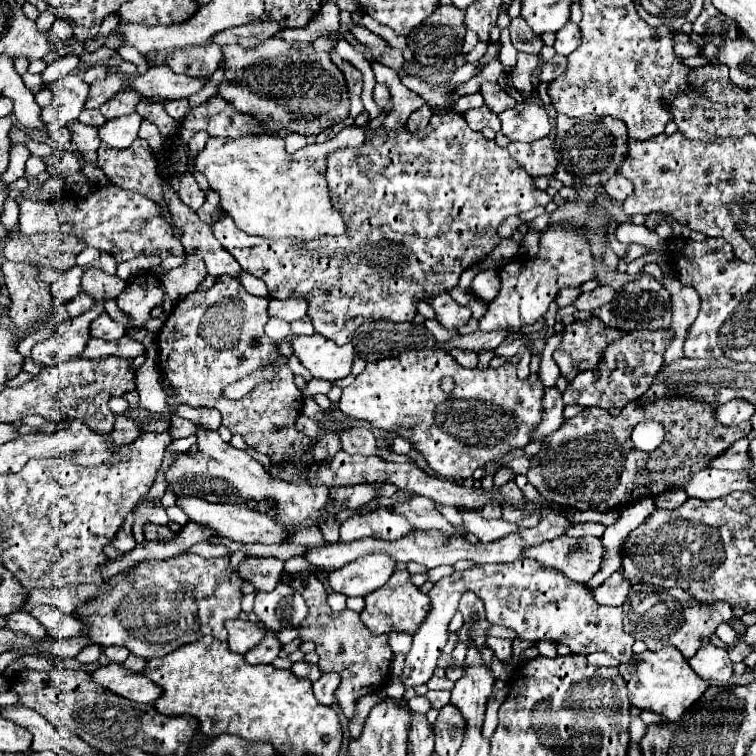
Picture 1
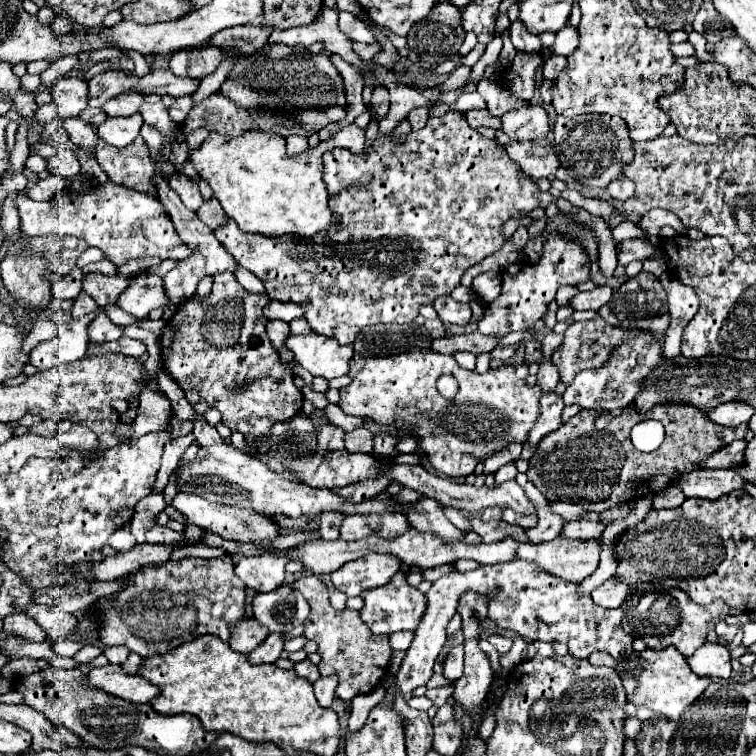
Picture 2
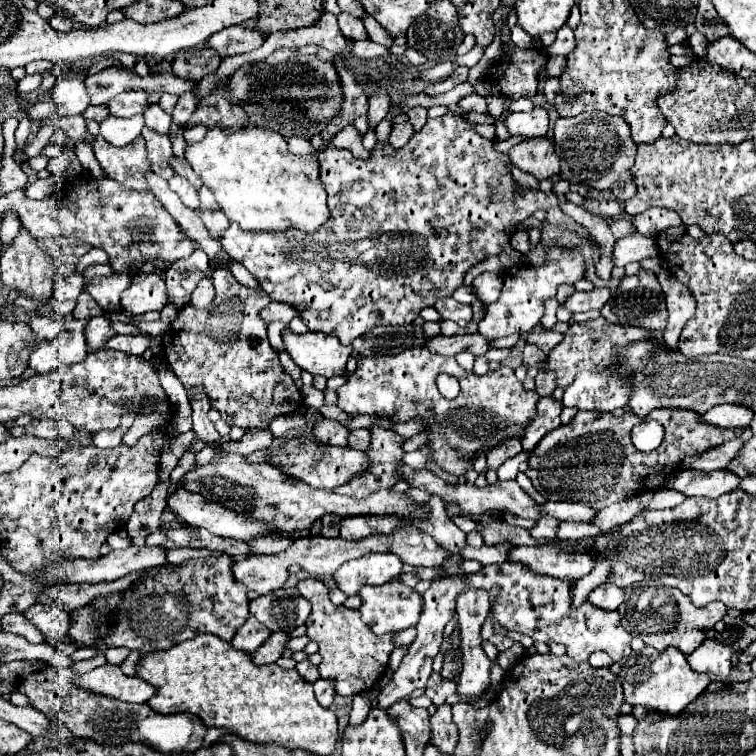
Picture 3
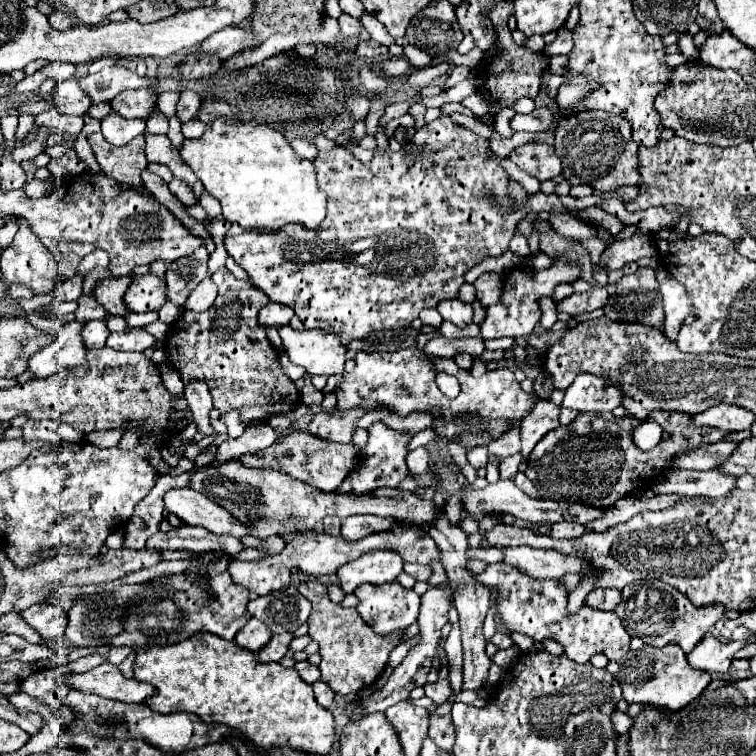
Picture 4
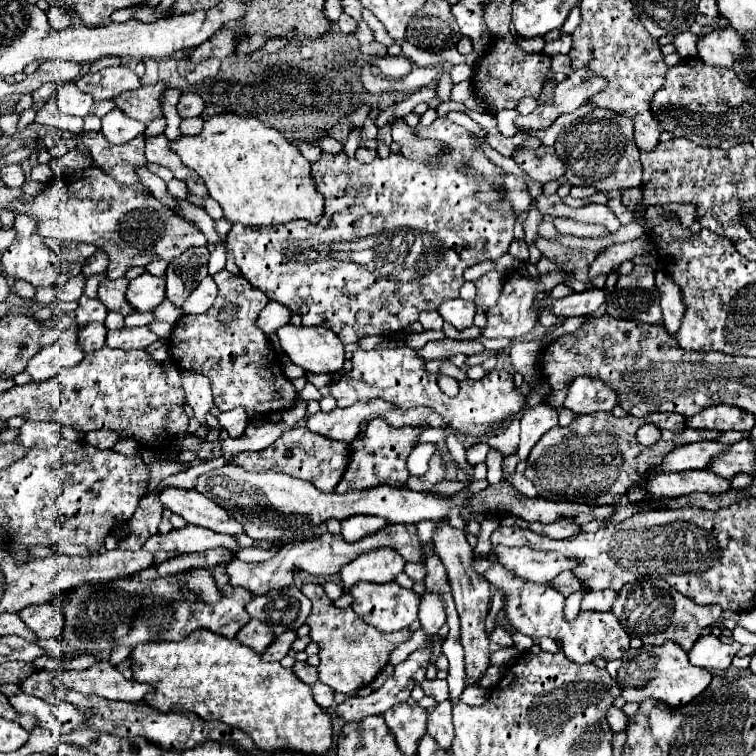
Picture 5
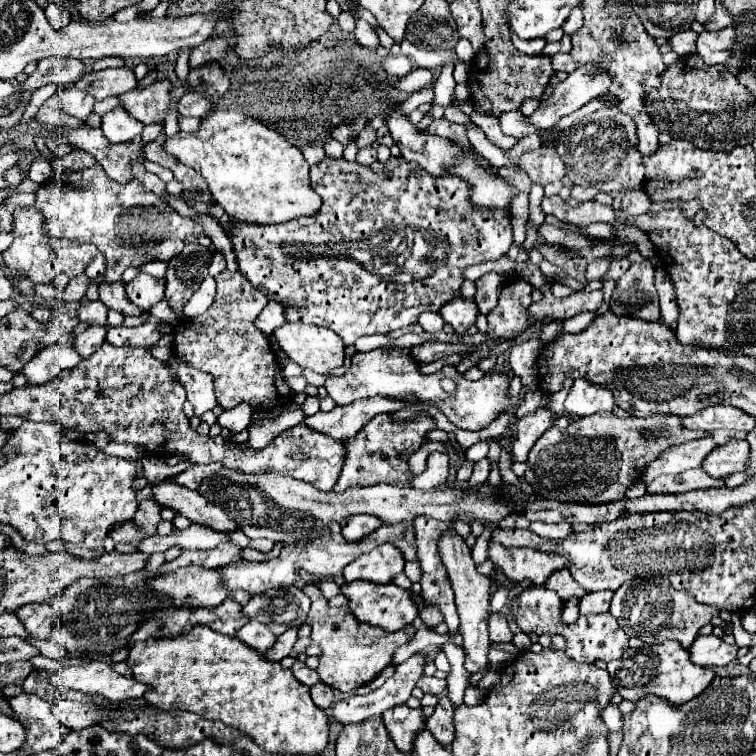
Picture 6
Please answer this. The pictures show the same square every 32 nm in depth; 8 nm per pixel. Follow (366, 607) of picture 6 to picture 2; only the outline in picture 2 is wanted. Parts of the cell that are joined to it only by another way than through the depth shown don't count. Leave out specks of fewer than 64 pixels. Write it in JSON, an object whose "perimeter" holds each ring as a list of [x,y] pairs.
{"perimeter":[[[400,572],[400,576],[394,576],[388,584],[380,588],[364,590],[364,608],[360,610],[362,622],[374,632],[374,634],[392,634],[398,630],[414,630],[420,622],[420,616],[426,608],[426,598],[422,592],[406,584],[406,574]]]}

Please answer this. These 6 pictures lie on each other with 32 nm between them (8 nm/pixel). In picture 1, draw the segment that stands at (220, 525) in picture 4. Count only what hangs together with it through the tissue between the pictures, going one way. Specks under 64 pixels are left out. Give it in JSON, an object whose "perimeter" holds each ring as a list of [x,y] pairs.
{"perimeter":[[[178,496],[176,506],[186,512],[190,522],[202,524],[218,532],[222,538],[230,538],[236,542],[262,542],[262,544],[278,544],[288,536],[288,532],[268,514],[260,514],[258,510],[246,508],[246,506],[236,506],[236,504],[210,504],[204,498],[196,496]]]}

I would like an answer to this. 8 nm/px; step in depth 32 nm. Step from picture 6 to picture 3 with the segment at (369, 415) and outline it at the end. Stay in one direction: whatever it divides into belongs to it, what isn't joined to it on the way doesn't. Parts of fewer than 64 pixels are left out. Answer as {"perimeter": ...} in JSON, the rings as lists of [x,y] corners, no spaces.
{"perimeter":[[[318,416],[316,422],[312,424],[312,434],[316,436],[316,440],[324,442],[324,444],[336,444],[336,446],[346,446],[348,444],[348,436],[350,436],[350,428],[338,420],[326,418],[326,416]]]}

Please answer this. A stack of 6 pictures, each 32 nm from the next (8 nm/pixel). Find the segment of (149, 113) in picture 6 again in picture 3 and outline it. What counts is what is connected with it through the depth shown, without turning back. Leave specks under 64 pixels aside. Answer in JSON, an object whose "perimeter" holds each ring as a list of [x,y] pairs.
{"perimeter":[[[126,90],[126,92],[120,92],[106,106],[108,106],[112,116],[122,116],[122,118],[132,118],[136,114],[144,116],[146,108],[150,106],[148,92],[146,90]]]}

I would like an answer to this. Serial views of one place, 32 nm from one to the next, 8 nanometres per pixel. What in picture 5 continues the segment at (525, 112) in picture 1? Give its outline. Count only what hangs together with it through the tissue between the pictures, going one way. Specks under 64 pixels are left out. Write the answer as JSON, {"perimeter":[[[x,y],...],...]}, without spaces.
{"perimeter":[[[542,104],[538,106],[532,114],[528,116],[518,116],[516,118],[516,124],[522,126],[524,130],[544,130],[548,126],[552,126],[556,122],[556,114],[552,116],[552,108]]]}

